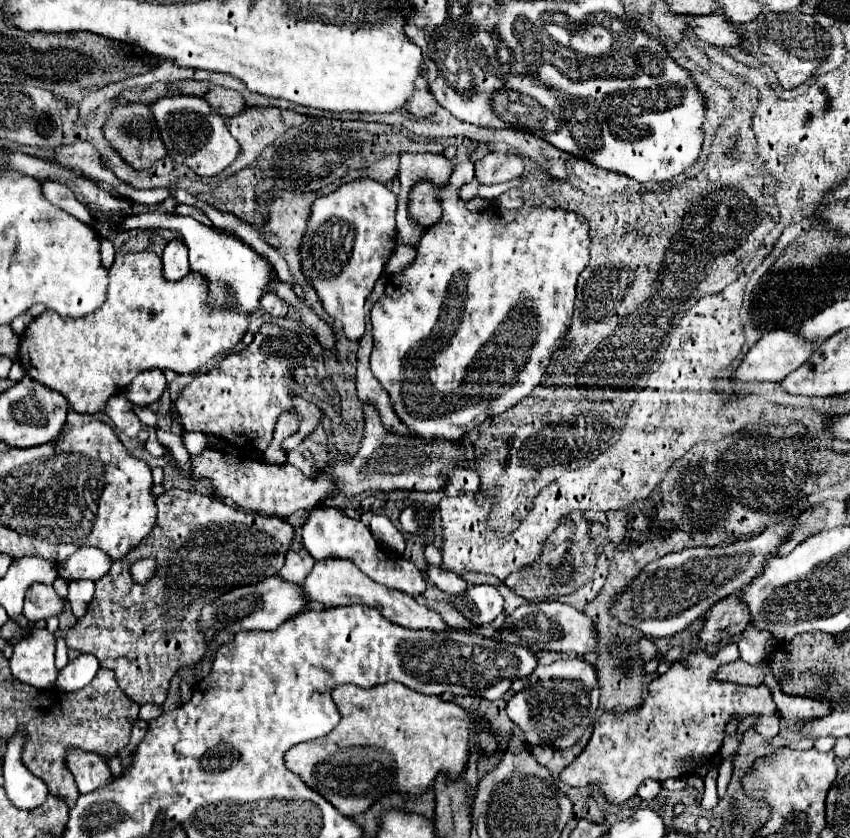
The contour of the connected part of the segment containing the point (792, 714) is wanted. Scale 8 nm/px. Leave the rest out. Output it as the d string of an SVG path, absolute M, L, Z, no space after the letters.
M766 674L764 678L764 684L774 692L774 702L776 702L776 708L782 712L782 716L786 720L794 720L806 722L812 720L812 718L822 718L830 712L834 712L834 702L832 700L814 700L814 698L806 698L806 696L790 696L790 694L784 694L774 676Z

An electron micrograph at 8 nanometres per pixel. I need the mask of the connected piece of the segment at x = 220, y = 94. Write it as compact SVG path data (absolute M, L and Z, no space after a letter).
M212 86L204 98L208 100L208 104L214 108L214 112L218 112L224 118L236 116L238 112L244 110L244 100L238 92L222 88L222 86Z

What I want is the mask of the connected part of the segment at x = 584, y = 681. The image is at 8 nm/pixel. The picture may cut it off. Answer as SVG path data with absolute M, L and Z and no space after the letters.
M562 658L556 660L550 666L538 666L534 674L530 676L530 686L520 690L506 706L508 716L524 730L528 744L550 744L556 748L568 748L580 740L580 736L586 732L588 726L594 724L596 708L598 708L598 678L594 672L594 664L582 660L582 658Z

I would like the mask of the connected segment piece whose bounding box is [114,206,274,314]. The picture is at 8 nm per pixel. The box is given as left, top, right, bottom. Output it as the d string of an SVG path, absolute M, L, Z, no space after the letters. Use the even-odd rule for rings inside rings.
M158 206L152 210L146 210L142 214L128 214L128 216L120 218L118 222L114 222L114 232L134 230L134 228L156 228L156 226L176 230L184 238L186 248L188 248L188 256L190 256L190 272L198 272L208 282L208 298L210 298L208 308L210 308L210 312L236 310L236 312L252 314L258 308L258 302L260 302L262 294L268 290L268 284L274 274L274 268L266 256L258 254L254 248L244 244L240 238L218 234L194 218L176 216L176 214L172 214L164 208L158 208ZM230 290L236 298L236 306L232 306L232 302L228 300Z

